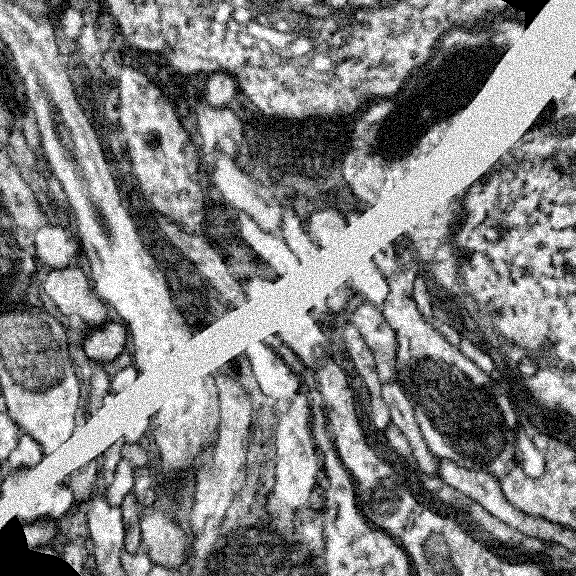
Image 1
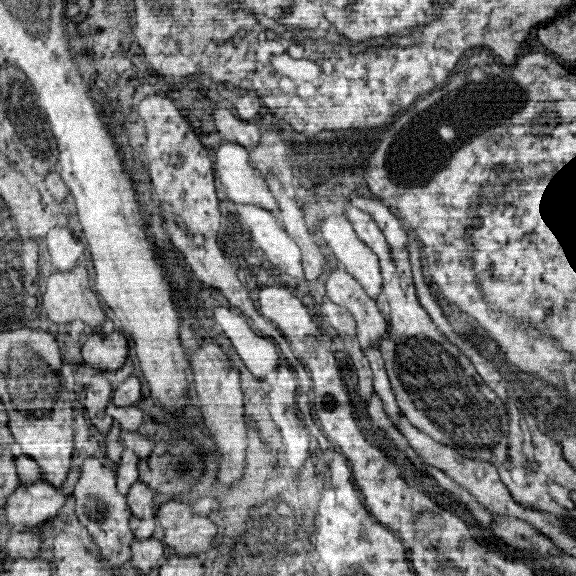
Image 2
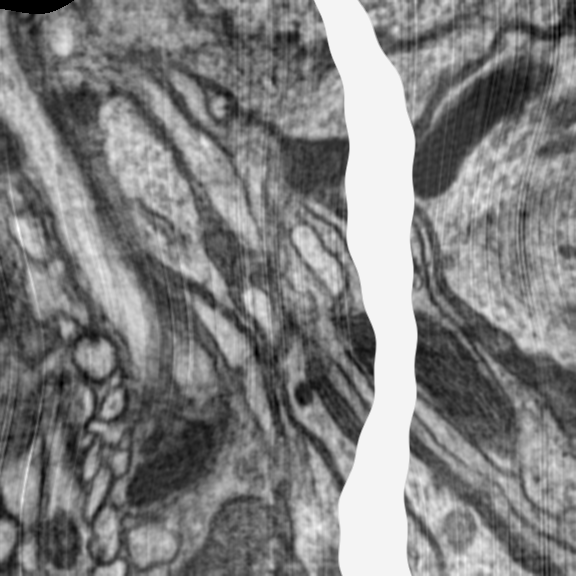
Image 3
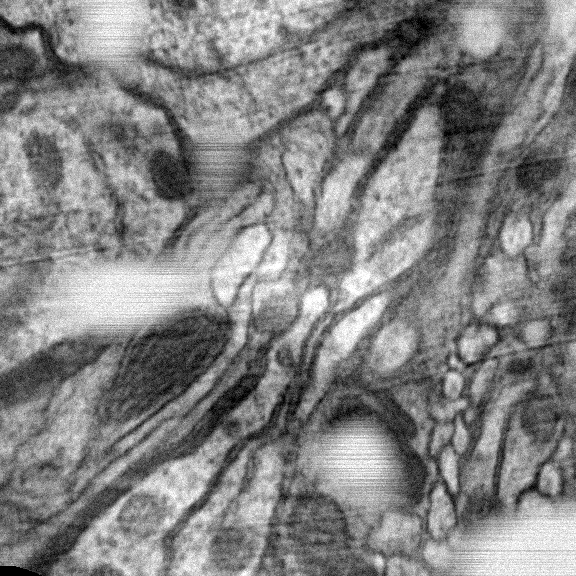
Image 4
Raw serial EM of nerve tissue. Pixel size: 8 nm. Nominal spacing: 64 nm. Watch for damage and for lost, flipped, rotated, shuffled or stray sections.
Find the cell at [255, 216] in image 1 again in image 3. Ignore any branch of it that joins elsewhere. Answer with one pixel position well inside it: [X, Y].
[207, 163]

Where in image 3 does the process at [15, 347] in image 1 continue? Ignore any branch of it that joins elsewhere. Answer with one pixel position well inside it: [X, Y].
[15, 446]

